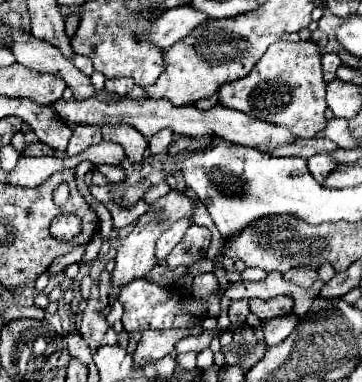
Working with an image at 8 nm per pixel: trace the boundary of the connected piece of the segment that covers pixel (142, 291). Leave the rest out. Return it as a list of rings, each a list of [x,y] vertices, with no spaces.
[[[139,278],[139,280],[133,280],[129,282],[121,294],[119,294],[119,302],[123,304],[125,308],[125,314],[123,314],[123,326],[129,334],[133,332],[145,332],[145,330],[167,330],[167,328],[185,328],[185,326],[195,326],[197,322],[201,322],[207,314],[201,314],[201,318],[189,318],[189,314],[181,314],[177,310],[177,298],[179,298],[179,292],[175,288],[161,288],[157,286],[155,282],[149,282],[145,278]]]

